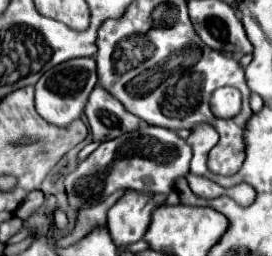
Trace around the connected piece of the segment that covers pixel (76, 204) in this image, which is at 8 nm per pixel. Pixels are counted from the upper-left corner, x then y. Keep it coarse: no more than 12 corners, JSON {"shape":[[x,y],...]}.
{"shape":[[149,126],[103,142],[65,178],[69,204],[169,194],[191,146]]}

